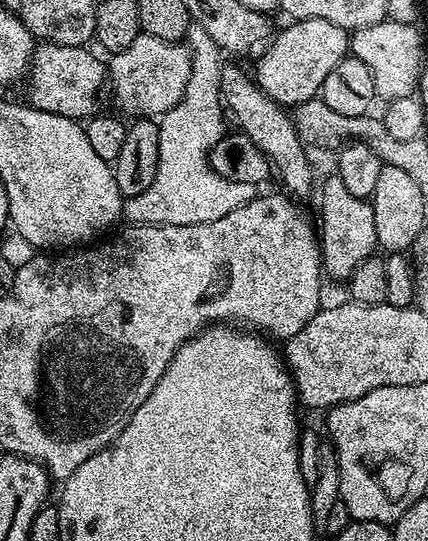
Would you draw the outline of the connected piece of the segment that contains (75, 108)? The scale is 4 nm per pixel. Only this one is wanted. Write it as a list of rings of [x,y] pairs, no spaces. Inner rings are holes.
[[[41,42],[32,56],[30,80],[32,79],[31,106],[46,113],[58,113],[66,117],[84,121],[97,110],[96,98],[106,87],[106,63],[100,60],[87,46],[71,47],[57,43]]]

